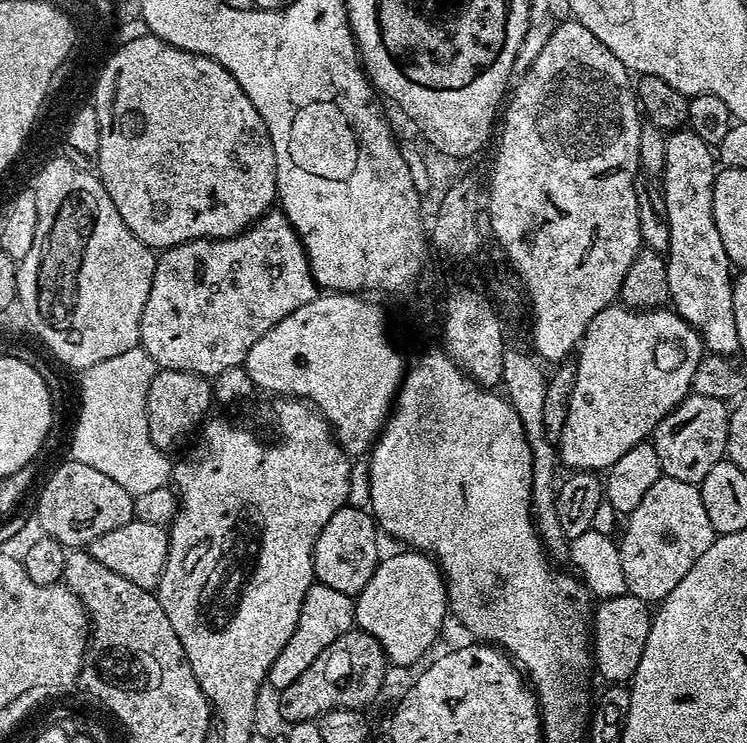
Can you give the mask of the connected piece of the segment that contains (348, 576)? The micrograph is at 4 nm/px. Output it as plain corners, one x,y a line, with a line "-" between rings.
351,506
339,508
322,526
322,532
314,542
313,577
319,583
330,586
330,590
338,590
353,598
359,596
366,582
370,582
381,555
376,536
378,537
378,525
371,511

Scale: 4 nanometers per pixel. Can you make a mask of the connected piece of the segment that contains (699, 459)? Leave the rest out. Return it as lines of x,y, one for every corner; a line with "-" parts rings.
692,392
685,400
681,402
658,426
652,431
650,443
658,454
661,473
670,478
678,478
678,482
690,482
694,485
700,485
710,474
712,467
720,460
725,459
728,451
728,414
730,408
725,401
718,398
706,398
702,394

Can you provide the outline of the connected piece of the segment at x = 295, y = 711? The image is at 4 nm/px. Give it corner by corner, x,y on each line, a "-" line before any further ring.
353,630
342,634
290,686
286,686
280,693
280,700
284,705
280,712
288,719
288,722
297,720
316,720
323,712
329,712
335,708
367,709
367,704
380,692
384,684
384,675
390,671
387,656
382,645
368,632

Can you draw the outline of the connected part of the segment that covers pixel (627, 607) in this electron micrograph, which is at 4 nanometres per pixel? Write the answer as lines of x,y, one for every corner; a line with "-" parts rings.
623,595
601,599
592,613
592,658
597,673
605,676
608,682
631,681
634,670
638,670
638,662
642,662
642,650
646,650
646,638
650,634
653,613
649,601
639,600
637,596

